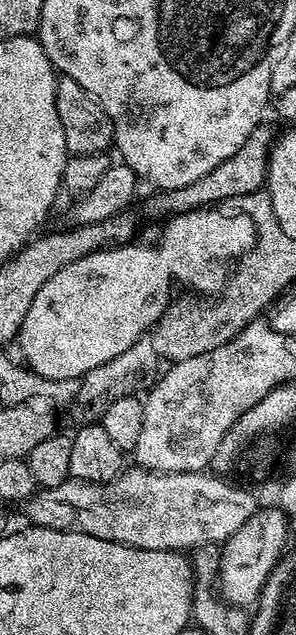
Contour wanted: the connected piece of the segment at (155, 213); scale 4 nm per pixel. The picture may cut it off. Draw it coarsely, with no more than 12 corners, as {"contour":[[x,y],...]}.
{"contour":[[272,130],[251,138],[191,186],[154,191],[153,220],[247,198],[269,174]]}

